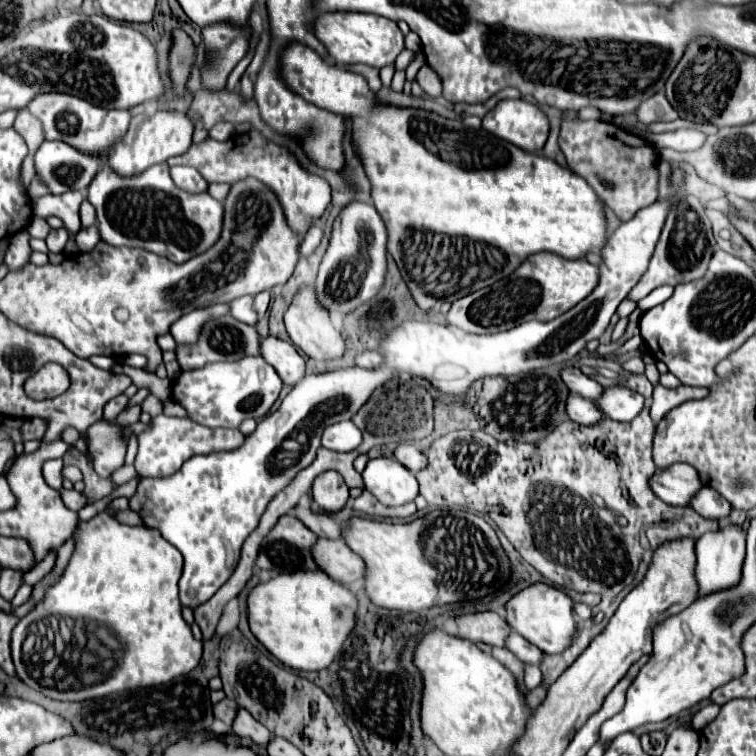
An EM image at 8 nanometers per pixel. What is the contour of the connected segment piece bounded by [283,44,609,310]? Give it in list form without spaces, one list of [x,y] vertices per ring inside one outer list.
[[[303,44],[285,48],[283,78],[307,102],[353,118],[355,148],[371,180],[375,208],[389,232],[387,250],[421,310],[455,302],[507,278],[531,254],[555,252],[563,258],[577,260],[593,250],[605,248],[609,234],[603,200],[599,200],[587,180],[559,166],[553,158],[525,152],[483,128],[465,128],[461,118],[449,120],[427,110],[377,106],[375,94],[369,92],[363,76],[323,62]]]

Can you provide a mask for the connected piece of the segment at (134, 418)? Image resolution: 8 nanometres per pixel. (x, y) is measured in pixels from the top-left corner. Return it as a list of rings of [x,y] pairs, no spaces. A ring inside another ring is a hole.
[[[134,405],[123,410],[116,419],[116,423],[122,427],[139,422],[141,405]]]

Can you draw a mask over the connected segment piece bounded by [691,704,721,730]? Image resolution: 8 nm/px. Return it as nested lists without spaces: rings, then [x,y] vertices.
[[[707,704],[705,708],[701,708],[693,718],[691,718],[691,726],[695,728],[695,722],[699,722],[699,726],[697,726],[697,730],[701,730],[701,726],[705,726],[705,722],[709,722],[709,720],[713,720],[717,714],[719,714],[719,710],[721,710],[721,706],[717,706],[717,704]]]

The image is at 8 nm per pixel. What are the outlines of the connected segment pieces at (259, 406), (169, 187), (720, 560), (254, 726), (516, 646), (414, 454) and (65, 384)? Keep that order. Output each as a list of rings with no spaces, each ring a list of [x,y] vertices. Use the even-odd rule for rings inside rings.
[[[241,358],[237,362],[215,362],[195,370],[183,370],[179,378],[173,380],[173,396],[187,410],[187,416],[207,428],[239,428],[247,418],[261,420],[267,416],[281,392],[281,378],[273,366],[259,358]]]
[[[155,164],[147,168],[143,174],[133,178],[121,178],[117,176],[109,166],[103,166],[93,182],[89,184],[87,198],[93,204],[97,212],[99,222],[99,234],[103,242],[109,242],[113,246],[129,246],[129,248],[143,248],[153,254],[159,254],[171,262],[187,262],[193,256],[203,254],[207,248],[211,248],[223,230],[223,204],[215,200],[209,192],[191,194],[183,188],[179,188],[169,174],[167,164]]]
[[[729,526],[725,530],[717,532],[707,532],[695,542],[695,554],[697,554],[697,564],[695,564],[695,580],[699,584],[697,596],[709,596],[727,588],[733,588],[741,580],[741,566],[743,566],[743,554],[741,546],[745,546],[745,534],[741,526]]]
[[[237,706],[237,714],[233,720],[233,734],[241,738],[251,738],[255,744],[267,744],[269,742],[269,730],[259,724],[247,710]]]
[[[511,632],[511,636],[507,638],[507,648],[523,662],[523,664],[531,664],[531,666],[541,666],[545,654],[535,648],[531,642],[527,642],[523,636],[519,636],[517,632]]]
[[[399,444],[395,454],[397,454],[397,460],[405,468],[409,468],[413,474],[417,474],[419,470],[427,468],[427,456],[421,450],[417,450],[415,446],[411,446],[411,444]]]
[[[45,364],[25,382],[25,392],[33,400],[55,398],[69,388],[69,374],[59,364]]]

